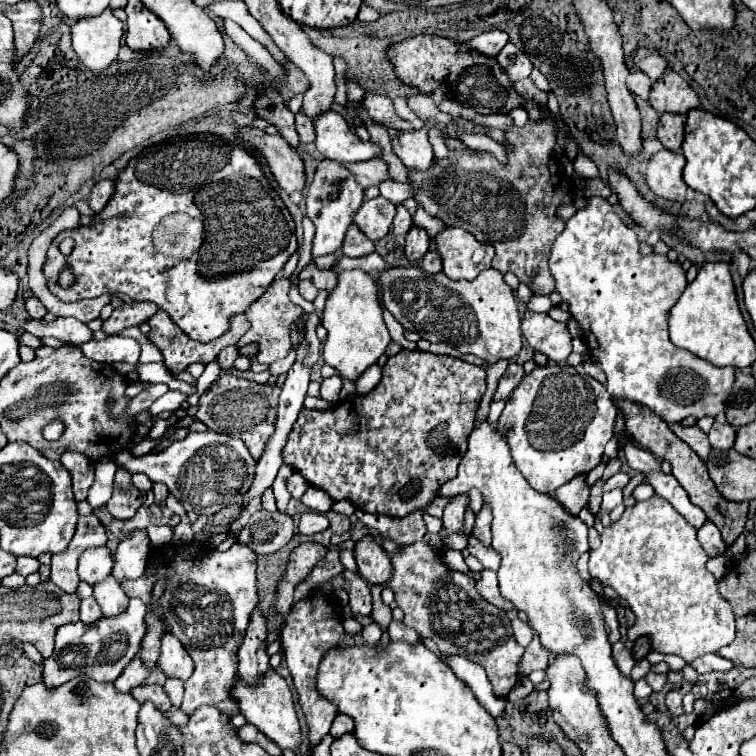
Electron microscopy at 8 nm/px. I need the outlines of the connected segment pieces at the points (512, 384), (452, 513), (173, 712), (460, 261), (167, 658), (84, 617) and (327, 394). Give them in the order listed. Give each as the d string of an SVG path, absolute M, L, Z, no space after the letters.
M510 363L508 369L506 369L506 373L502 375L502 379L500 379L500 383L498 383L498 389L496 389L496 393L494 393L494 401L500 401L500 399L504 399L506 395L510 395L510 393L518 387L518 383L520 383L522 377L524 377L522 365Z
M458 497L450 505L446 505L442 521L444 521L444 529L448 533L460 533L464 529L464 511L466 511L464 501L468 501L468 499L466 497Z
M174 705L166 712L166 716L178 727L185 726L189 720L188 715Z
M444 227L432 239L434 251L442 257L444 271L450 279L476 279L480 271L490 267L494 249L480 243L460 227Z
M166 633L162 639L162 651L160 651L158 667L168 677L180 677L184 681L192 675L192 669L194 669L192 659L186 653L186 649L182 647L182 643L178 641L178 637L174 637L172 633Z
M94 597L82 599L82 603L80 603L80 621L88 625L88 623L96 623L100 617L102 617L102 613L100 613L100 605L96 603L96 599Z
M334 375L334 377L326 377L326 379L322 381L320 397L326 399L326 401L338 401L340 389L342 389L342 379L338 379L338 375Z

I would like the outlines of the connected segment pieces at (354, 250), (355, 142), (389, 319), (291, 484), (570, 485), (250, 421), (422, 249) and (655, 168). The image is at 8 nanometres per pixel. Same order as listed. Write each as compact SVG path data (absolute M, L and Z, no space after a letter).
M354 223L348 227L348 233L344 237L344 245L342 245L342 253L346 257L362 257L374 251L374 243L358 229L354 227Z
M328 109L314 117L314 129L316 129L316 149L326 157L340 163L354 163L354 161L366 161L378 157L380 149L372 145L370 141L362 141L358 135L350 131L350 125L346 119Z
M384 311L384 323L386 323L386 327L388 327L388 331L390 331L390 335L392 335L392 341L394 341L394 343L398 343L398 345L409 350L417 349L416 343L406 341L406 339L404 339L404 335L402 335L404 327L394 319L394 315L390 315L390 311Z
M294 473L290 479L288 479L288 491L290 491L290 495L294 497L294 499L300 499L302 495L304 495L304 491L306 491L306 481L298 475L298 473Z
M578 473L572 481L560 485L554 495L558 497L558 501L572 513L578 515L580 509L584 507L584 503L588 501L590 495L590 485L586 483L586 473Z
M234 373L218 375L208 391L200 395L196 419L202 421L214 433L226 433L230 437L238 437L246 443L250 455L258 461L268 439L274 435L274 423L278 413L278 385L260 385L250 379L242 379Z
M412 225L412 229L410 229L408 235L406 235L406 243L404 243L406 259L408 259L410 263L416 263L416 261L420 261L428 251L430 251L430 237L426 235L424 229Z
M662 149L650 157L646 169L646 183L648 187L662 199L670 201L686 201L688 185L682 179L684 169L684 155L682 151L668 151Z

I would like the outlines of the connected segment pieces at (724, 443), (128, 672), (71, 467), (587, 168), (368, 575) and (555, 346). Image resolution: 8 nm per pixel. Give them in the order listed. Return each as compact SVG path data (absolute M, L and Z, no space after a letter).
M716 419L710 433L708 433L708 441L710 441L712 449L728 451L734 445L734 439L736 439L736 429L730 427L730 423Z
M138 655L126 665L126 669L122 671L122 675L114 681L114 687L118 689L118 691L126 691L126 693L130 693L132 691L132 687L138 687L138 685L142 685L144 681L146 681L146 669L142 667L142 661L138 659Z
M76 451L64 453L60 457L60 462L71 474L75 500L77 502L86 500L88 491L95 479L94 467L84 454Z
M582 153L573 162L574 174L585 179L600 177L599 170L595 163Z
M374 535L362 537L354 547L354 555L356 555L358 571L364 577L364 581L368 581L370 585L374 583L384 585L386 579L390 579L390 571L392 571L390 559Z
M526 311L522 319L522 333L536 351L544 353L554 363L564 363L572 351L572 337L566 323L554 321L548 313Z

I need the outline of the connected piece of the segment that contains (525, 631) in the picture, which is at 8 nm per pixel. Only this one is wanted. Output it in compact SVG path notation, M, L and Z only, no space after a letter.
M518 617L512 621L512 629L514 629L516 641L518 641L522 647L526 647L526 645L532 641L532 637L534 637L534 631L532 631L526 623L522 623Z

